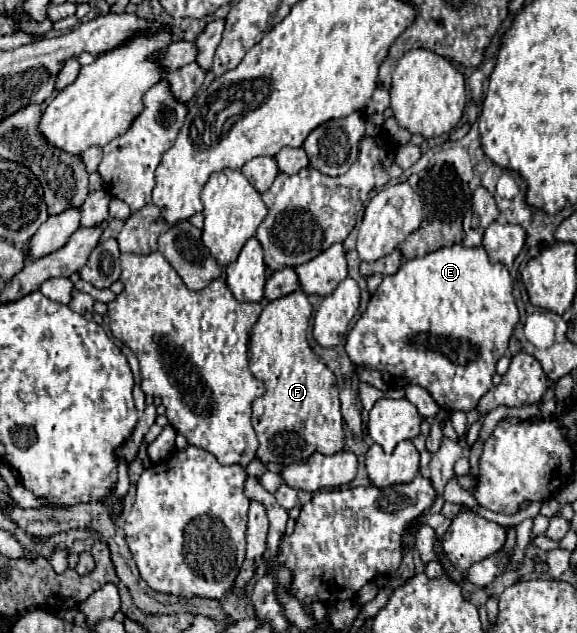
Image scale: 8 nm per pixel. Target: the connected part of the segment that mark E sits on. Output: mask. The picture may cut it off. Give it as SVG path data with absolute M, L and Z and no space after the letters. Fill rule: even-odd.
M452 244L448 248L440 248L432 254L426 254L422 258L414 258L408 260L396 274L384 276L382 284L378 286L378 290L370 296L366 310L362 312L360 320L354 324L354 328L348 332L346 336L346 354L348 358L356 364L356 366L366 366L372 370L378 370L382 374L382 380L390 386L390 388L402 388L402 386L410 386L410 384L418 384L424 390L428 390L432 394L432 398L438 402L440 408L444 408L446 412L468 412L472 408L476 408L478 400L492 388L492 374L496 372L496 362L506 354L508 350L508 340L512 336L514 326L518 324L520 314L512 296L512 278L508 274L508 268L504 264L492 264L486 256L484 248L466 248L462 244Z

